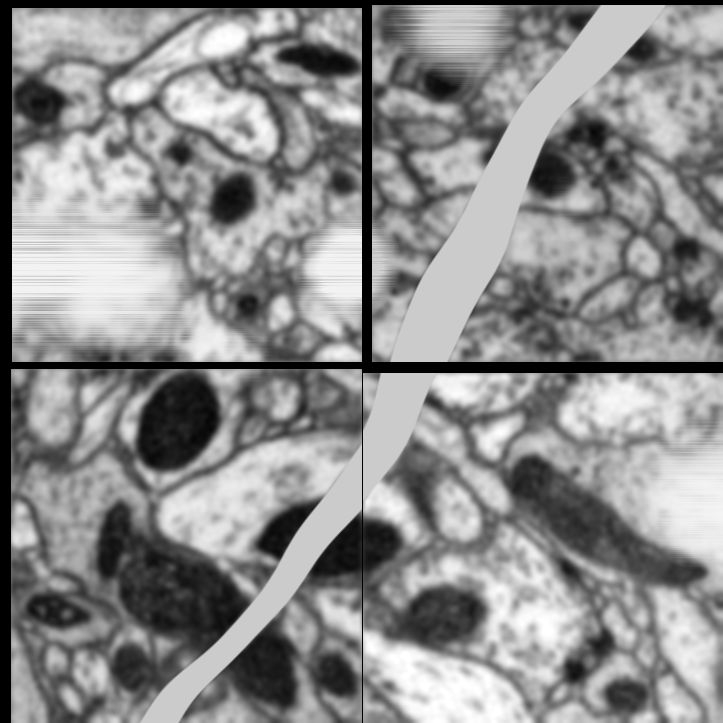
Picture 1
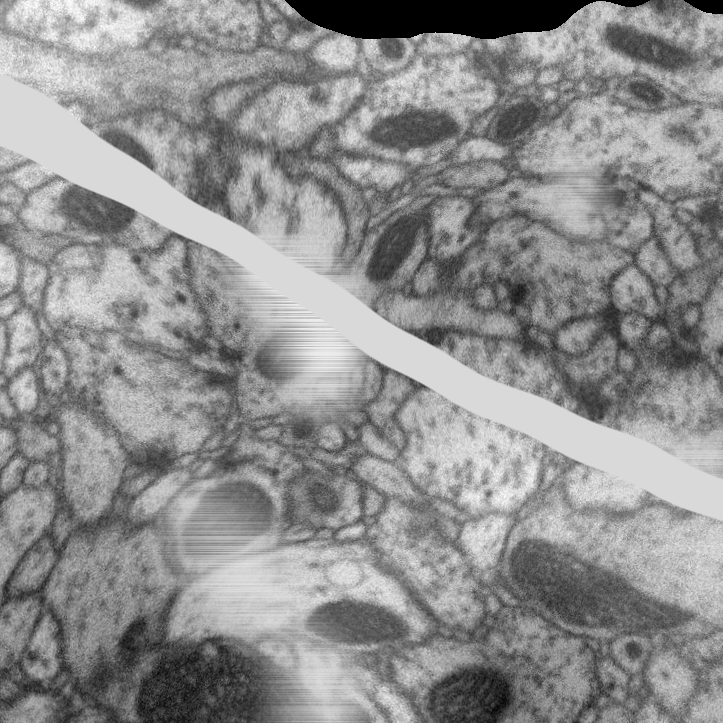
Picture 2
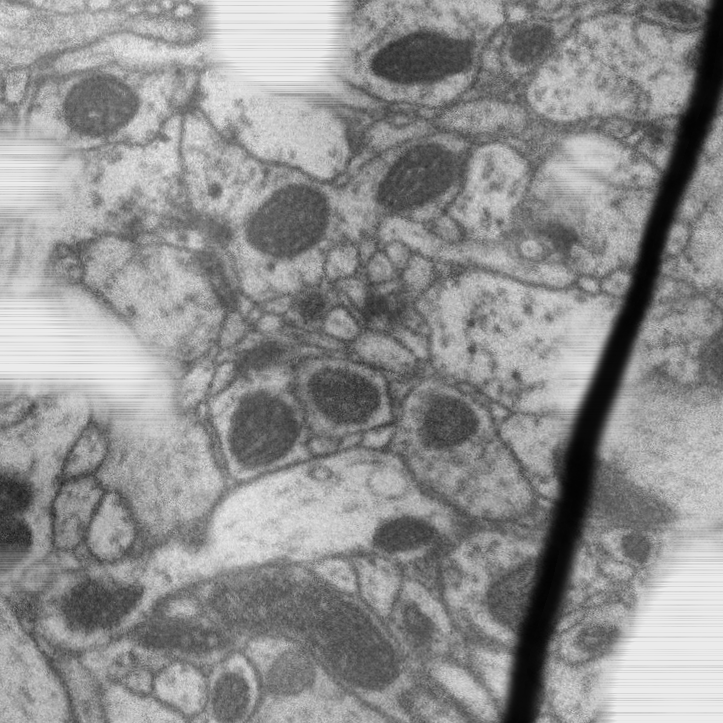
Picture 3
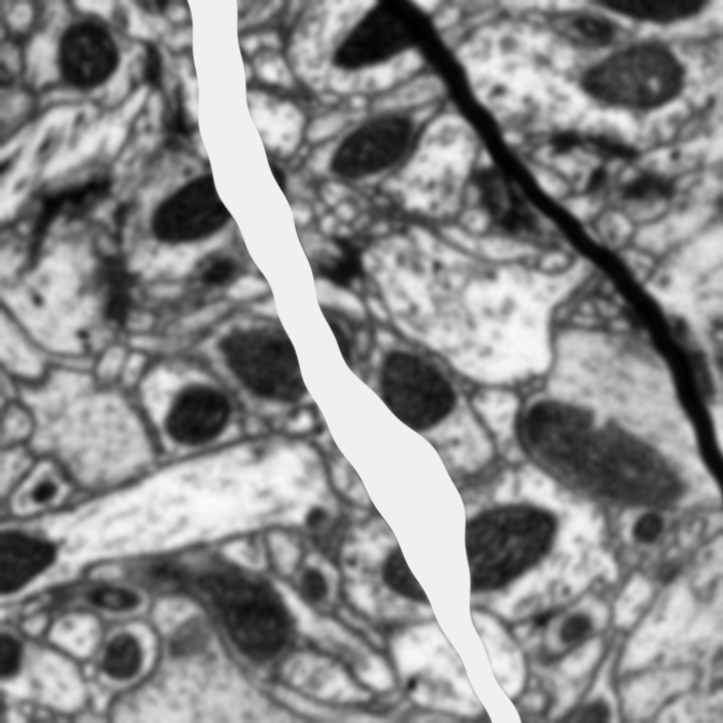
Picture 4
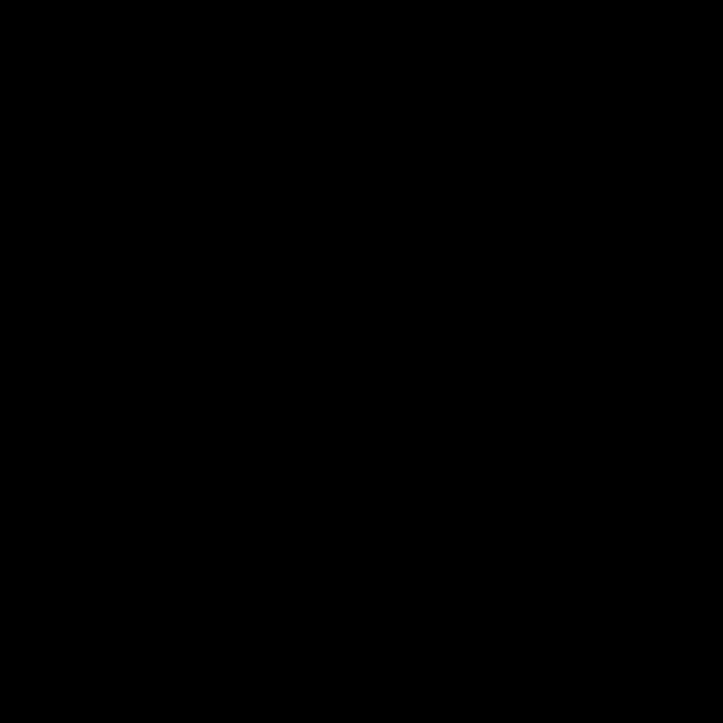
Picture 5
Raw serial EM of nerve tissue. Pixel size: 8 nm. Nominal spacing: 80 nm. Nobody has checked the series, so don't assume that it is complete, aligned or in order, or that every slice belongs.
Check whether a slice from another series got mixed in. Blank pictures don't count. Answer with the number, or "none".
none

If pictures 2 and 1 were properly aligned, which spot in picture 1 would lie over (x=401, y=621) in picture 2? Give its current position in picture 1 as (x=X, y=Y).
(x=382, y=537)

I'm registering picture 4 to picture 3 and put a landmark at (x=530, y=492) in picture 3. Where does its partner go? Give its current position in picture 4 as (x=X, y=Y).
(x=500, y=456)

